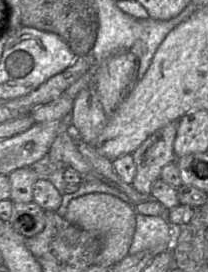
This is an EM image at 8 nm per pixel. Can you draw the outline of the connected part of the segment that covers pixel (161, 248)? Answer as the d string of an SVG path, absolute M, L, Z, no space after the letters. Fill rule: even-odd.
M136 214L136 228L128 255L140 251L151 251L155 256L171 248L174 241L174 228L166 216Z

